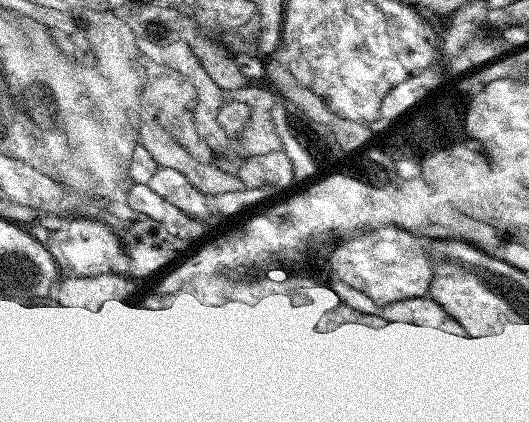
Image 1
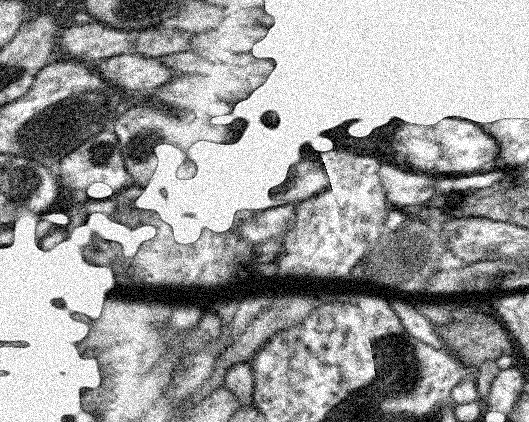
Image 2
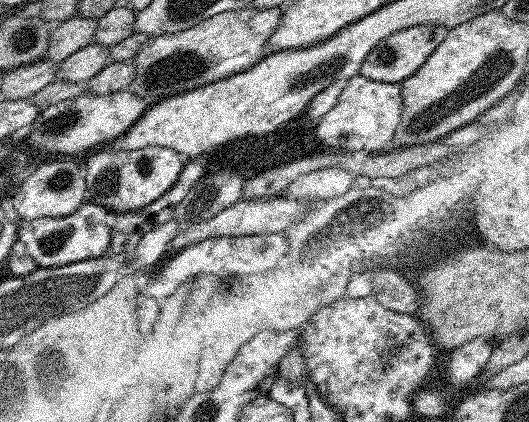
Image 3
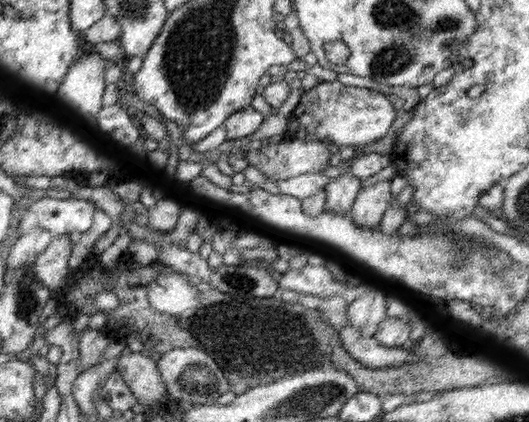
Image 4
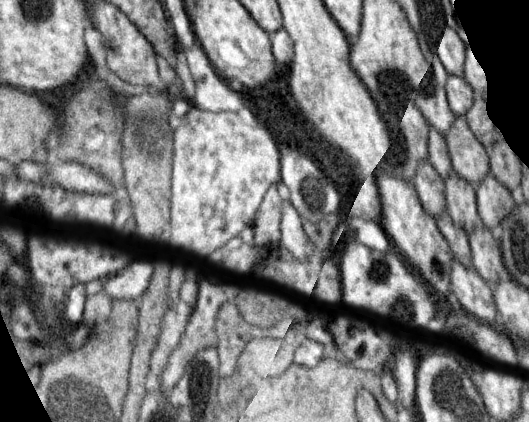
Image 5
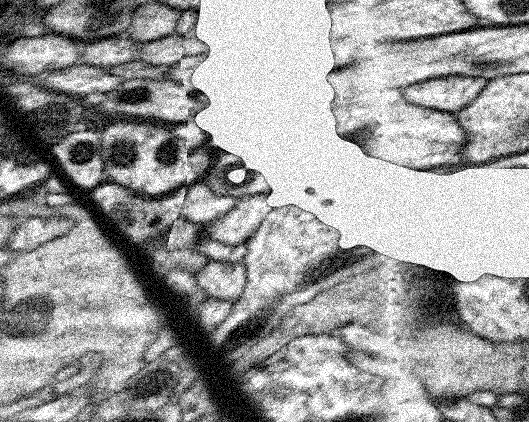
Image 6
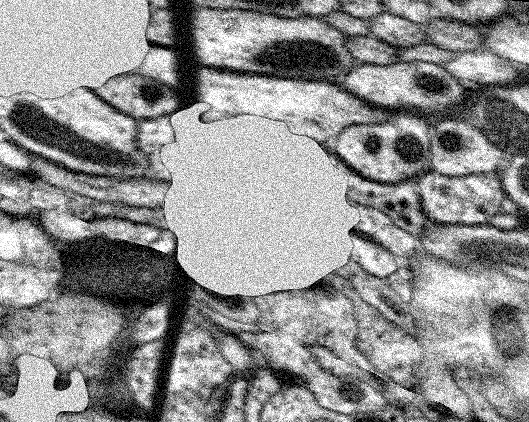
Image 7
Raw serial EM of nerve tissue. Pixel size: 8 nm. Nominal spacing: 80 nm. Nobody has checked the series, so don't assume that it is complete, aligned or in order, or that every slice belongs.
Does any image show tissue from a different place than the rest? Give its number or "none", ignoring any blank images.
4

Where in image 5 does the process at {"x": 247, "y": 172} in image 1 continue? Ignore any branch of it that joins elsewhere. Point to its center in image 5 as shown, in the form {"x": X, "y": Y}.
{"x": 236, "y": 256}

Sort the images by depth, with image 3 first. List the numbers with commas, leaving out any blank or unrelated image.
3, 7, 1, 6, 5, 2

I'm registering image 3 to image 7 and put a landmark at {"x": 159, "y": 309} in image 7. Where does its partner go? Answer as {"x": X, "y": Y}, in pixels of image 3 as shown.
{"x": 405, "y": 284}

